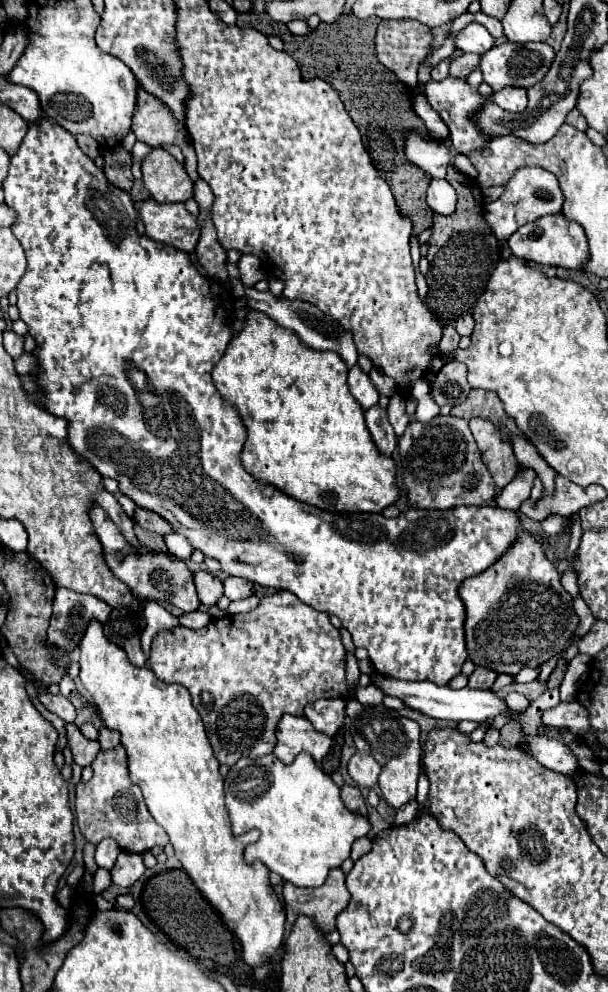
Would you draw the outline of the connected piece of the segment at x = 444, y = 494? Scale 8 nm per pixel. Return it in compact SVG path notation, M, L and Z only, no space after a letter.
M435 416L431 422L411 422L399 438L401 478L409 508L449 510L457 506L483 506L493 500L495 484L481 464L481 452L469 424L453 416Z

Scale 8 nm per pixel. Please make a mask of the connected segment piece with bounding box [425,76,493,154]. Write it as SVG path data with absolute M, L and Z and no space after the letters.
M445 78L441 82L429 82L425 86L425 96L429 100L429 104L433 106L433 110L443 118L443 122L447 124L449 128L449 138L455 146L457 152L461 154L471 154L471 152L477 152L477 150L483 150L487 148L487 144L493 140L493 136L485 134L483 130L477 128L477 124L473 122L473 118L481 112L483 104L487 102L475 88L471 88L465 80L459 80L459 78Z

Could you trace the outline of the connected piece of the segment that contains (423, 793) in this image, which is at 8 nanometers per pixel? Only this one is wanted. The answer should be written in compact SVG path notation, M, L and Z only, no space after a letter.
M422 772L418 779L417 785L417 795L416 799L419 802L419 812L423 812L425 810L428 791L429 791L429 781L424 772Z

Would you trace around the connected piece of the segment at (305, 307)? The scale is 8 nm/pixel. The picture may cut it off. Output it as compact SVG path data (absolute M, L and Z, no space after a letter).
M231 280L231 288L235 296L249 298L251 308L267 314L269 318L277 320L277 324L281 324L283 328L289 328L291 332L295 332L305 346L319 350L319 352L339 354L341 360L347 364L347 368L353 368L357 364L357 350L353 344L353 336L349 336L349 332L345 332L343 328L337 328L337 324L333 324L329 316L317 312L317 308L313 308L311 304L305 304L303 300L287 300L285 296L273 296L271 292L259 292L255 288L247 288L241 280Z

